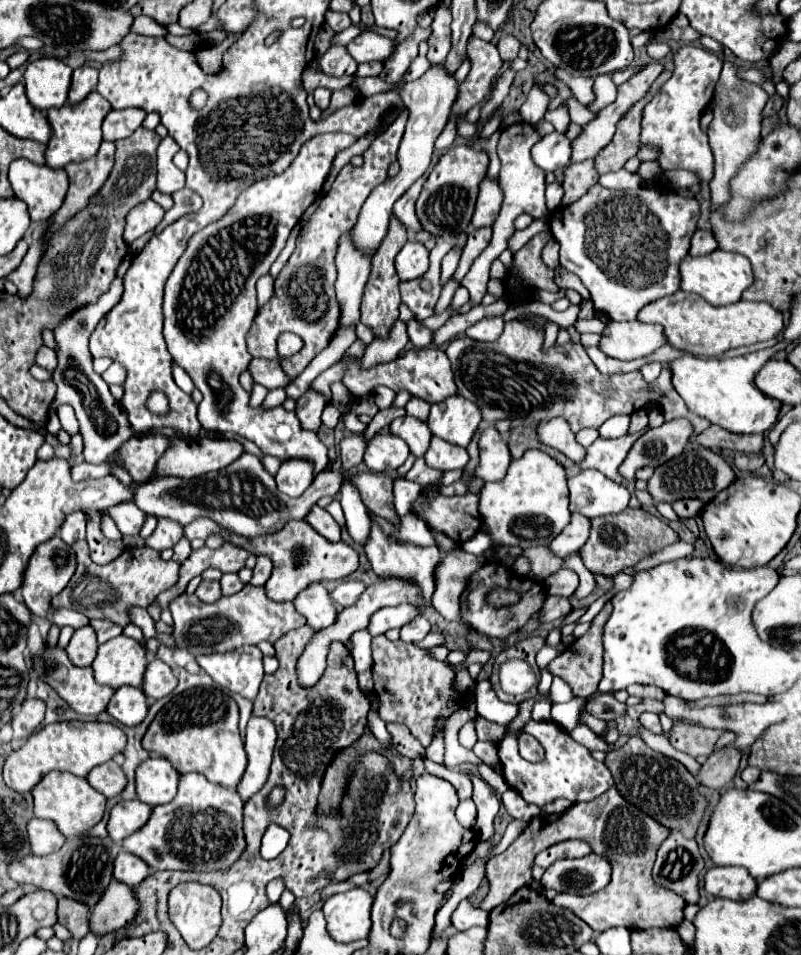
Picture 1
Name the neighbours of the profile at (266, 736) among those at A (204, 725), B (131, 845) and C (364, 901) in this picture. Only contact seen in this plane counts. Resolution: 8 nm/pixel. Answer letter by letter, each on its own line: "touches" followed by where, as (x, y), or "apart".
A: touches (246, 766)
B: touches (240, 795)
C: apart

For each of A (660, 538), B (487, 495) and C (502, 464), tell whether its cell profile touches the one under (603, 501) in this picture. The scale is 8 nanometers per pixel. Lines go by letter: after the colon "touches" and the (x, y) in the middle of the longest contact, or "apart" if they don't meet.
A: touches (609, 513)
B: touches (569, 495)
C: apart

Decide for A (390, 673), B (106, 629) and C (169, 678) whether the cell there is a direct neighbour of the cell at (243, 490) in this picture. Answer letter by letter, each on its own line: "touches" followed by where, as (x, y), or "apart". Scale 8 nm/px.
A: apart
B: apart
C: apart

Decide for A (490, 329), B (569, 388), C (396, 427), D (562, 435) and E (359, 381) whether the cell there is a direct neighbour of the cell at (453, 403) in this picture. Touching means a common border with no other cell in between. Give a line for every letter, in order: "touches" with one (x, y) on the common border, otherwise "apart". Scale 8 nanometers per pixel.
A: apart
B: touches (474, 403)
C: touches (429, 428)
D: apart
E: touches (443, 399)

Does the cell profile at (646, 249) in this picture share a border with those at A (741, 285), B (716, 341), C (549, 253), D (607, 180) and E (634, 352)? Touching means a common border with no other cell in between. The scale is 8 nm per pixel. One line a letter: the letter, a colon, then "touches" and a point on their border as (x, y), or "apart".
A: touches (680, 272)
B: touches (654, 300)
C: touches (559, 247)
D: touches (617, 189)
E: touches (622, 321)

